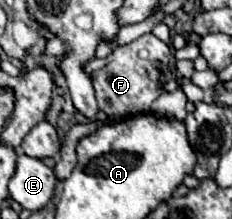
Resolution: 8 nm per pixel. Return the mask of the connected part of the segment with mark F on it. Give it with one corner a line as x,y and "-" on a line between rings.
146,33
136,41
116,47
112,55
104,59
94,59
86,65
86,73
92,77
92,85
96,91
98,109
108,117
130,117
142,115
150,111
150,105
162,93
164,67
170,63
170,47
160,41
156,35

